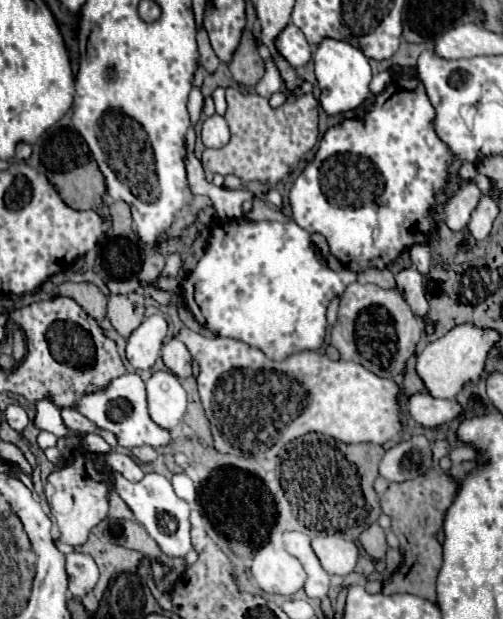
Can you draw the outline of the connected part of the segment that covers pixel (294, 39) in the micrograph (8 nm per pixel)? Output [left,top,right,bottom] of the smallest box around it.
[275,22,311,68]

